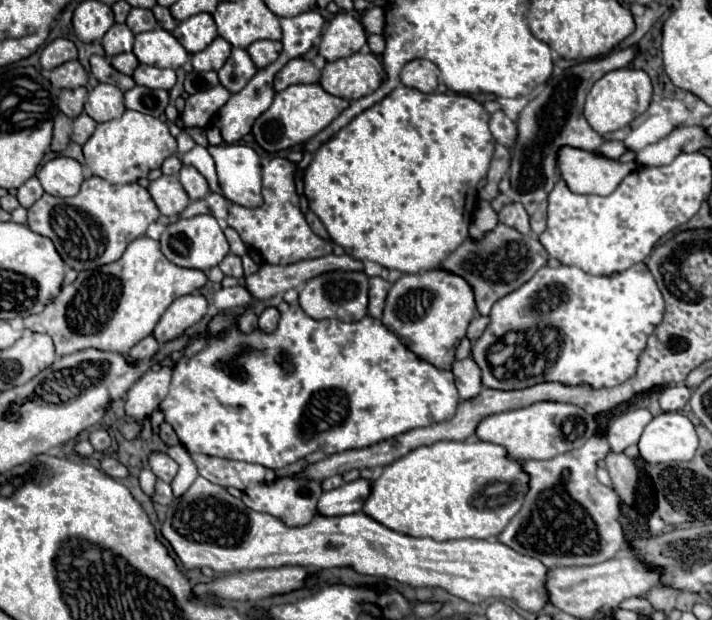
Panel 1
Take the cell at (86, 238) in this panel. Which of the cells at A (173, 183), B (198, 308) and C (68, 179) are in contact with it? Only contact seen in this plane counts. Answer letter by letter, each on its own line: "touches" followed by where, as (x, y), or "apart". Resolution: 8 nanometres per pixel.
A: touches (154, 202)
B: apart
C: touches (68, 196)

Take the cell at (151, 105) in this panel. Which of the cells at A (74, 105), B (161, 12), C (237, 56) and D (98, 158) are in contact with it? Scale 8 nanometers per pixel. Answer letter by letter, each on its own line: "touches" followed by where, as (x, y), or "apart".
A: apart
B: apart
C: apart
D: touches (142, 112)

